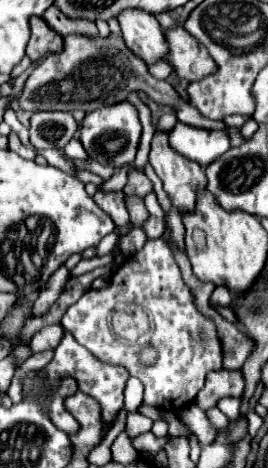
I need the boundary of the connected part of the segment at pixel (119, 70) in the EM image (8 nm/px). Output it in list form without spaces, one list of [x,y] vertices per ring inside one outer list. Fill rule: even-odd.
[[[66,36],[64,48],[58,54],[48,54],[28,76],[22,94],[18,96],[18,104],[22,110],[42,112],[42,110],[84,110],[92,112],[106,104],[116,104],[126,100],[132,90],[142,90],[150,94],[156,104],[166,104],[176,110],[180,122],[204,128],[204,130],[226,130],[230,136],[230,146],[240,146],[246,138],[240,134],[238,128],[228,128],[224,122],[210,120],[198,112],[196,106],[182,100],[180,94],[172,84],[166,80],[156,80],[150,76],[146,64],[134,56],[120,36],[108,38],[86,38],[86,36]]]

